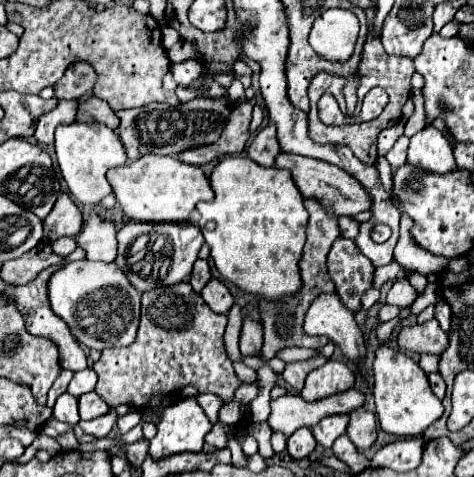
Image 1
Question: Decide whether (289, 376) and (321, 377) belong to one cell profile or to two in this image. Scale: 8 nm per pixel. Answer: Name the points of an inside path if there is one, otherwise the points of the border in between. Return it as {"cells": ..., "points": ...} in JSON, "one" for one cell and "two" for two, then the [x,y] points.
{"cells":"two","points":[[299,394],[304,389],[304,384],[306,378],[308,377],[308,374],[312,372],[312,370],[316,370],[316,368],[323,366],[329,359]]}

